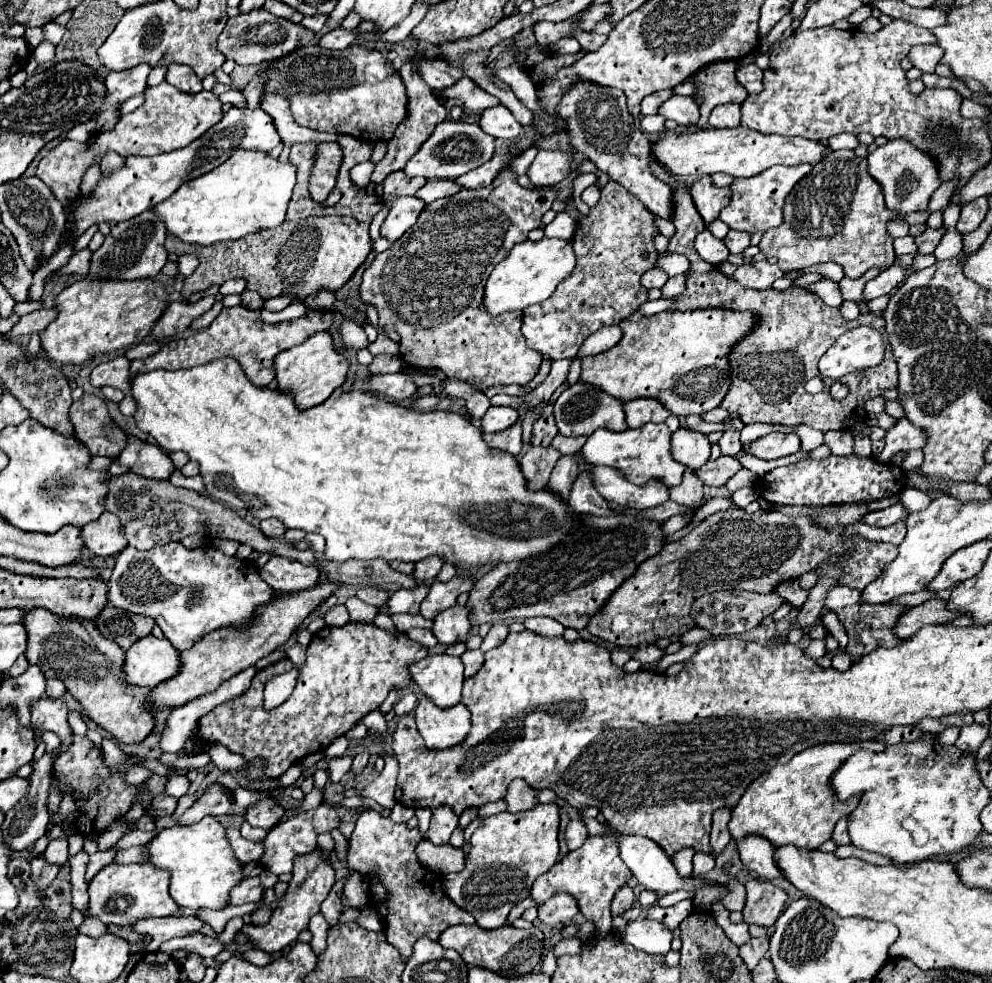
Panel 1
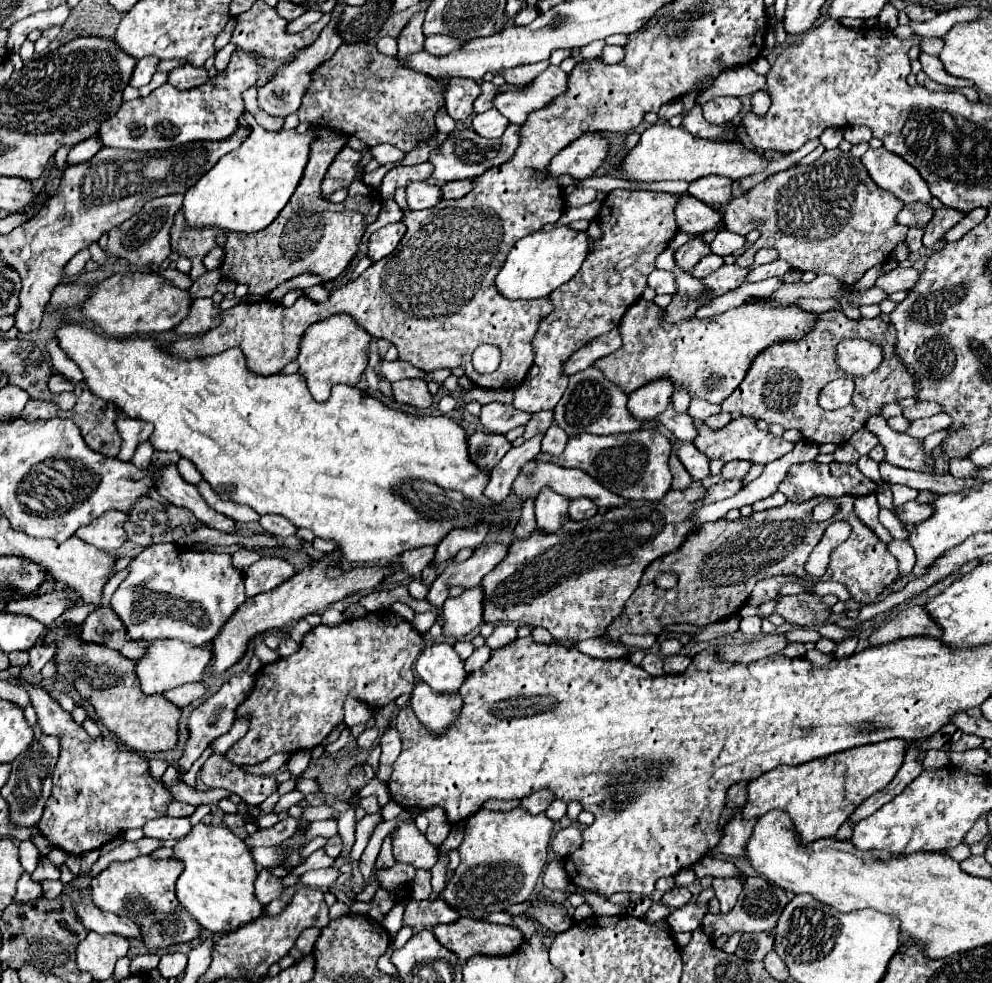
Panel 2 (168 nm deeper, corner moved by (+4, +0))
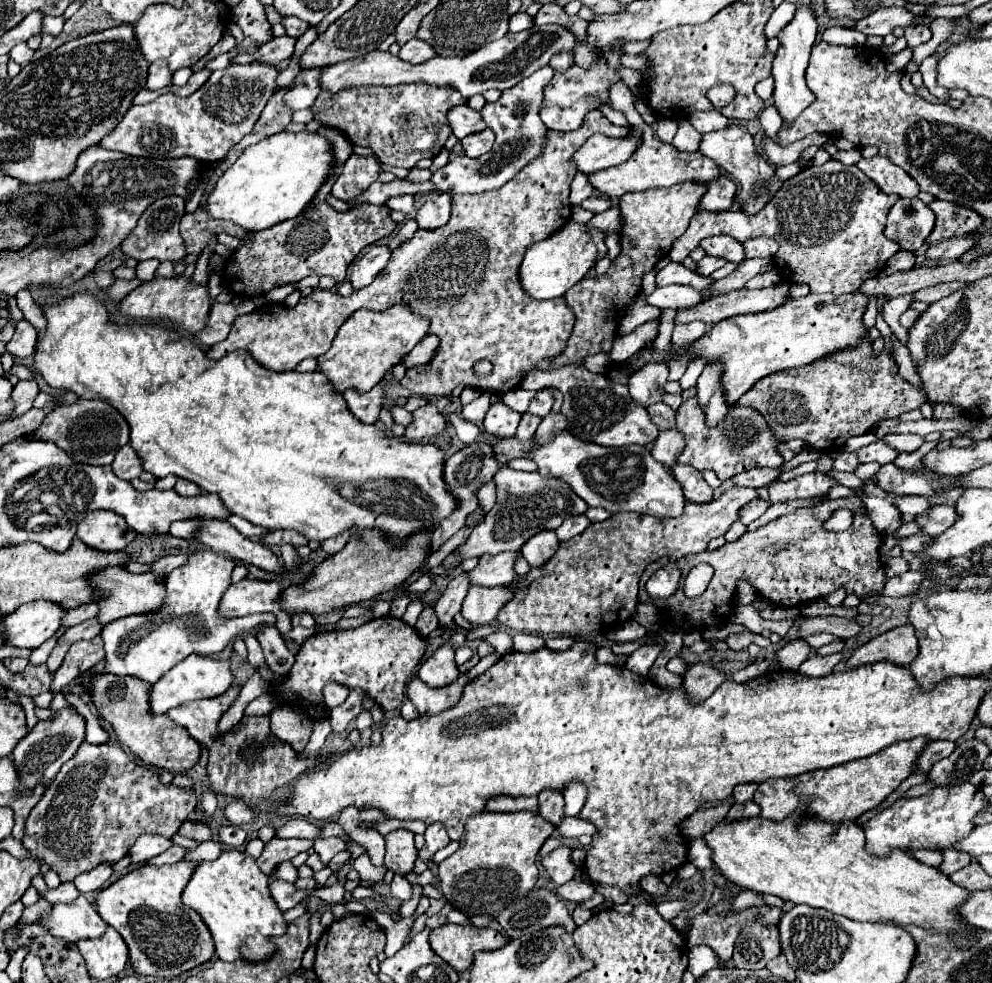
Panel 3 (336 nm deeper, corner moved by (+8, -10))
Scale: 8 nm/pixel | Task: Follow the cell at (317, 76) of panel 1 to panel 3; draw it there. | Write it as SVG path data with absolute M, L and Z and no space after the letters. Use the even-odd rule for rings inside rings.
M404 83L404 85L394 85L394 87L344 89L344 93L336 93L336 95L322 91L316 103L312 105L312 109L314 109L314 119L322 121L322 125L340 129L354 145L370 147L376 153L376 157L380 157L382 163L412 169L420 159L436 157L442 151L448 135L452 133L446 115L452 107L466 105L466 103L468 99L464 99L458 93L458 89L450 85L438 87L438 85L428 85L428 83Z

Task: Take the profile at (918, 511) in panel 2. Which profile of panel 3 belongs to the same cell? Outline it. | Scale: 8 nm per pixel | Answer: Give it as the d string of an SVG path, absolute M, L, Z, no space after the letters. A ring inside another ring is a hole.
M932 505L932 509L928 509L924 517L916 517L916 523L922 527L922 533L936 537L944 533L948 527L952 527L956 519L958 519L958 513L954 507Z

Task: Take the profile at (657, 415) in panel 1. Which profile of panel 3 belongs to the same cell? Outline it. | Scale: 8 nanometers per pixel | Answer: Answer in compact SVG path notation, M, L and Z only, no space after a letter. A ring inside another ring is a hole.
M644 365L638 371L634 371L628 379L630 395L642 407L658 403L662 401L662 393L664 393L662 387L666 383L666 377L668 377L666 365Z

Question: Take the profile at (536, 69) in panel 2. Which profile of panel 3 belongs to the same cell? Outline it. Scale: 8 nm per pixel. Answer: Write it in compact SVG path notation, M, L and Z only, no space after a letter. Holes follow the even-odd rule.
M550 65L534 71L530 77L522 79L518 85L514 85L508 91L502 91L500 99L494 102L486 102L480 111L481 117L487 127L492 129L496 137L492 151L486 153L480 159L468 159L464 155L450 155L450 161L446 167L438 169L432 175L432 183L444 191L444 193L484 193L500 189L504 183L508 183L512 177L518 175L524 165L538 159L544 151L546 141L546 125L540 119L540 105L544 99L544 87L550 83L554 71Z

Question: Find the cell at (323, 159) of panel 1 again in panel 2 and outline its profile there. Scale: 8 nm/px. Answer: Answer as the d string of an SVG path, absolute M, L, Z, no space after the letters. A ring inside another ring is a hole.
M344 147L336 155L336 159L332 161L332 165L326 171L326 177L324 177L322 185L320 185L322 195L330 197L338 189L348 189L352 179L354 179L354 175L356 175L358 161L360 161L360 153L350 149L350 147Z

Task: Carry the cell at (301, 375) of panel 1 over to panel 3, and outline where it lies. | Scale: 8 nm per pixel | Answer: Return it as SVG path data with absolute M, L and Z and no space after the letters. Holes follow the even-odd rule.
M392 305L386 311L356 311L338 331L328 353L318 357L318 369L328 375L334 389L344 393L344 389L356 389L366 393L372 389L394 365L428 335L430 319L416 315L410 305Z

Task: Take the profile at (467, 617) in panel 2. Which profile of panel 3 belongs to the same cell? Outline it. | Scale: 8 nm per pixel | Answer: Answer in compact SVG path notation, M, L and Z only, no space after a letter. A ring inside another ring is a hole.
M472 585L464 599L462 615L472 625L490 625L492 621L496 621L498 611L512 597L514 597L514 591L508 585L500 585L500 587Z

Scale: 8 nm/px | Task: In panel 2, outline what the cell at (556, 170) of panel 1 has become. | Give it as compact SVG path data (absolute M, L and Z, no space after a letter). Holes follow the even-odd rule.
M586 133L572 141L568 147L564 147L562 151L558 151L546 165L546 171L554 177L572 175L576 179L586 179L594 175L600 161L606 157L606 151L608 141L602 135Z

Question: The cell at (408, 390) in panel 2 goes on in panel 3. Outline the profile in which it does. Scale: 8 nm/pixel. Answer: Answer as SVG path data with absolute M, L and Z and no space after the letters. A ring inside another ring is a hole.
M424 405L418 411L414 411L414 423L406 427L406 437L410 441L422 439L422 437L436 437L444 433L448 421L446 417L436 409L436 405Z

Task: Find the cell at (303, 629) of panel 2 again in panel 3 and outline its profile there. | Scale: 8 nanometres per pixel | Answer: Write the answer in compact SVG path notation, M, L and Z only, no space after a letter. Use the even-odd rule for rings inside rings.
M242 579L240 583L232 583L228 591L224 593L220 601L220 617L232 619L232 617L244 617L252 613L274 613L276 615L275 626L281 634L286 634L293 629L291 617L284 613L280 605L280 593L282 587L272 581L254 581L254 579Z

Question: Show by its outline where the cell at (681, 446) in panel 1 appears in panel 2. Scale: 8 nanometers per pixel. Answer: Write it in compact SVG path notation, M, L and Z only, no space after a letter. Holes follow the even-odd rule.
M682 443L682 445L678 447L676 455L678 455L678 459L682 461L682 465L690 471L690 475L694 475L696 481L702 481L704 477L710 475L710 471L708 471L710 459L708 459L706 455L702 455L692 443Z

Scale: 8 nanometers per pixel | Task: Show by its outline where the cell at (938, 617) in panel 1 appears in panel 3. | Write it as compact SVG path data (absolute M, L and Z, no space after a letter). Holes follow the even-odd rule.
M912 625L896 627L884 635L878 635L876 639L868 641L866 645L854 649L850 659L846 661L848 669L870 665L878 661L892 661L894 665L910 665L910 661L918 653L918 641Z

